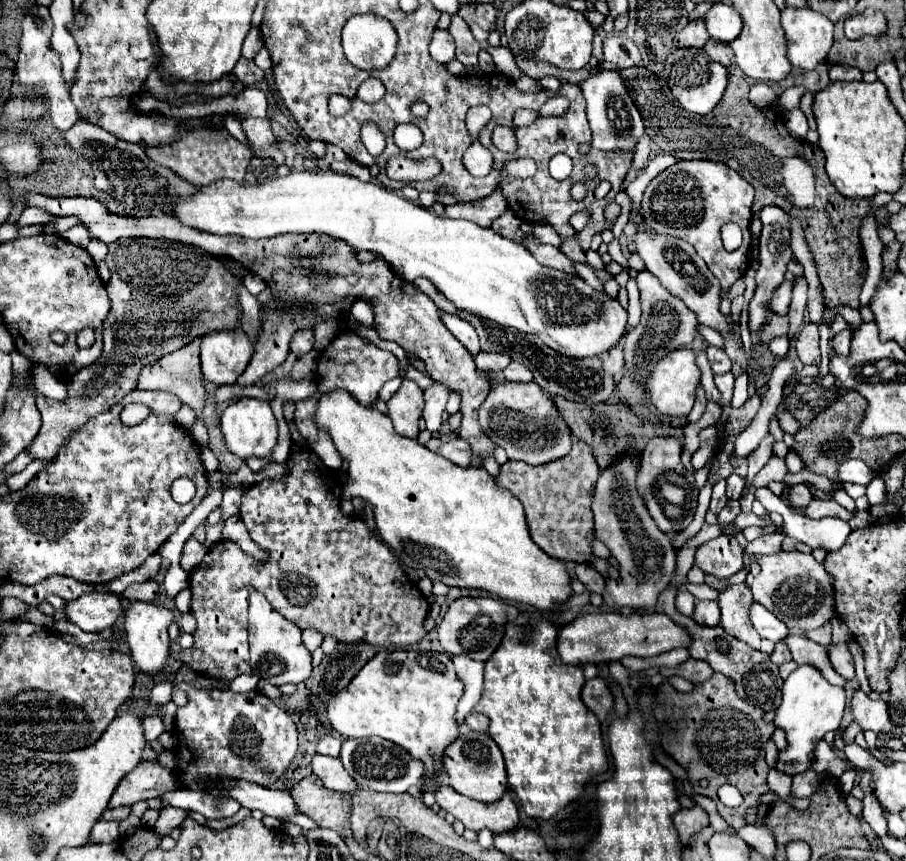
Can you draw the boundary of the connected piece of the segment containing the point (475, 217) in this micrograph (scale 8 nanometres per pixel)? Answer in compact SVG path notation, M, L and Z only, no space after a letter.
M497 186L495 192L485 196L483 200L459 202L459 204L453 204L453 206L445 206L443 216L447 216L447 218L465 218L465 220L471 220L471 222L487 228L487 226L491 226L491 222L499 214L503 214L503 210L507 210L507 200L501 192L501 188Z

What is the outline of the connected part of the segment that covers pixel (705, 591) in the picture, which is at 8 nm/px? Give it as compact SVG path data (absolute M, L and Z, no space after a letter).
M685 582L685 590L689 590L697 600L717 600L717 592L713 588L709 588L707 584L701 584L701 586L695 586L695 584L689 584Z

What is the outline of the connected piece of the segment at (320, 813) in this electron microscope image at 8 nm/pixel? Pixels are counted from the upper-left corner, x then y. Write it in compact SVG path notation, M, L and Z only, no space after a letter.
M305 776L291 788L291 796L299 810L313 818L321 828L335 830L345 842L353 840L351 834L351 796L327 790L319 778Z

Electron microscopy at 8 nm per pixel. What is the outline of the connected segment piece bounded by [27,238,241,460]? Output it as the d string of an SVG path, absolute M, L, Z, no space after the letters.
M119 240L109 244L109 254L105 258L105 264L111 268L111 280L107 282L107 292L113 302L107 320L103 322L103 338L105 348L99 358L99 362L79 370L69 386L69 396L65 402L51 400L43 394L39 394L33 386L29 386L35 394L37 408L43 418L43 426L39 434L35 436L35 442L27 448L27 452L33 458L39 460L53 460L59 452L59 448L85 426L87 420L91 420L95 414L107 412L111 406L121 402L125 394L129 394L139 380L139 372L165 356L167 352L173 352L181 346L185 346L195 336L205 336L207 332L215 330L233 330L239 326L239 304L235 294L237 278L227 272L223 262L195 246L187 246L181 242L167 242L167 240Z

